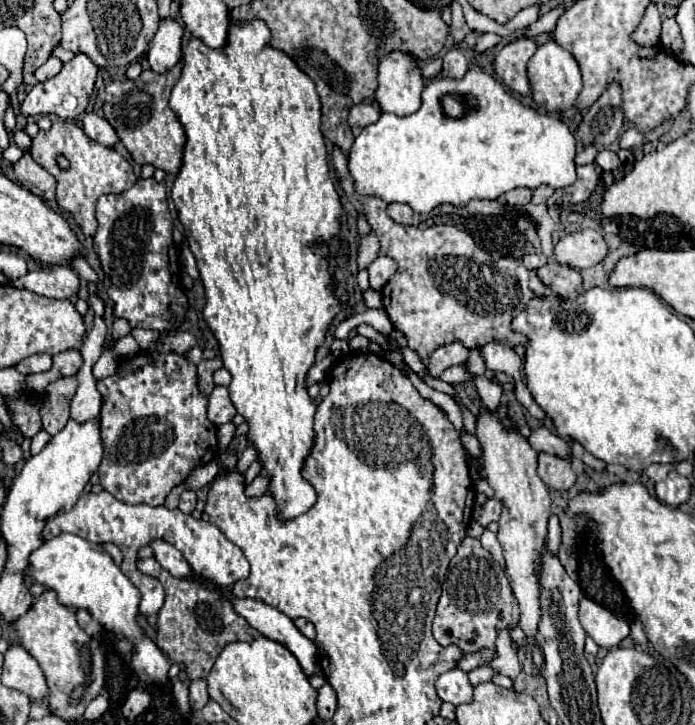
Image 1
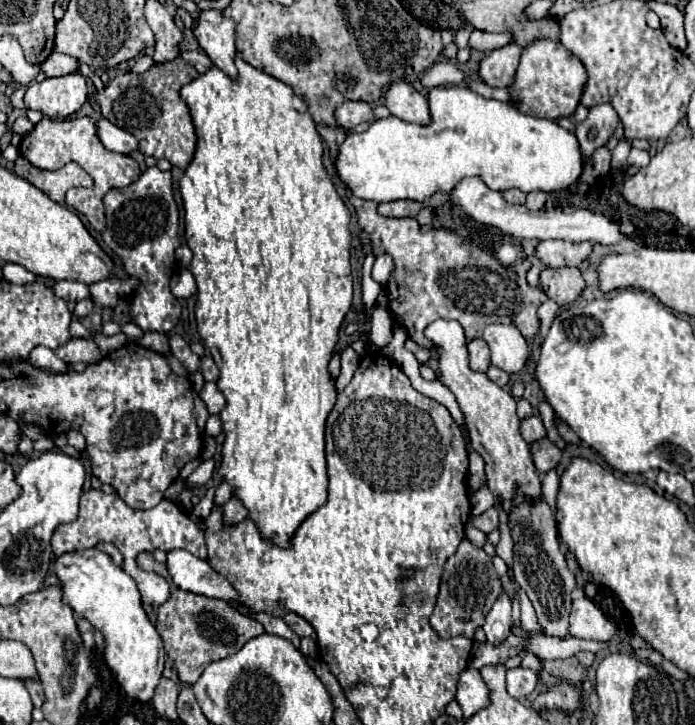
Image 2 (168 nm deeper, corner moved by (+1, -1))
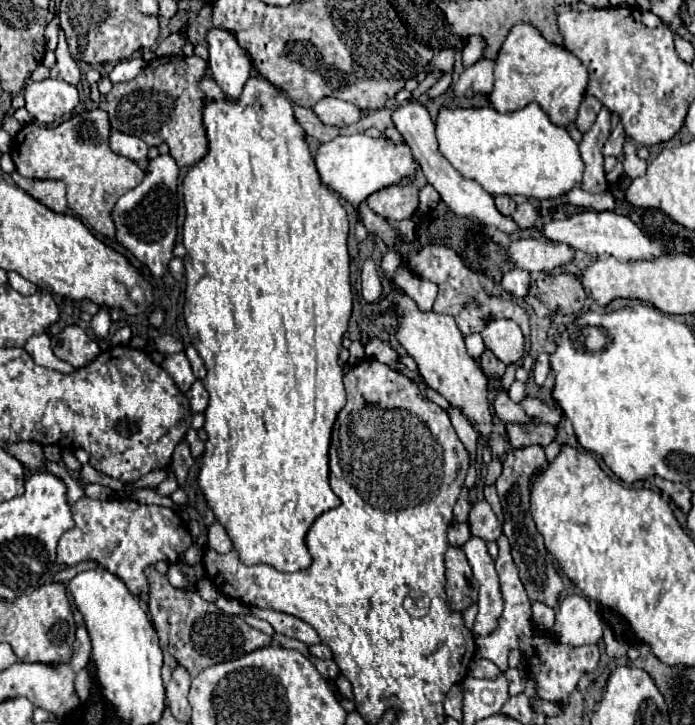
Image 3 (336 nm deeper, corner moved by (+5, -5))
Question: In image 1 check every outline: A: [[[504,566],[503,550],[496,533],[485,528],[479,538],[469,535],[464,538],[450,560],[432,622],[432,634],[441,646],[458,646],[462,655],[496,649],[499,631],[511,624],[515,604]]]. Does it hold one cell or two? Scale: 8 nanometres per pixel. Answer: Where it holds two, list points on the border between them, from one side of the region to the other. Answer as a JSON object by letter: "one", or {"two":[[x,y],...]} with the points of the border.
{"A":{"two":[[478,538],[480,544],[503,567]]}}

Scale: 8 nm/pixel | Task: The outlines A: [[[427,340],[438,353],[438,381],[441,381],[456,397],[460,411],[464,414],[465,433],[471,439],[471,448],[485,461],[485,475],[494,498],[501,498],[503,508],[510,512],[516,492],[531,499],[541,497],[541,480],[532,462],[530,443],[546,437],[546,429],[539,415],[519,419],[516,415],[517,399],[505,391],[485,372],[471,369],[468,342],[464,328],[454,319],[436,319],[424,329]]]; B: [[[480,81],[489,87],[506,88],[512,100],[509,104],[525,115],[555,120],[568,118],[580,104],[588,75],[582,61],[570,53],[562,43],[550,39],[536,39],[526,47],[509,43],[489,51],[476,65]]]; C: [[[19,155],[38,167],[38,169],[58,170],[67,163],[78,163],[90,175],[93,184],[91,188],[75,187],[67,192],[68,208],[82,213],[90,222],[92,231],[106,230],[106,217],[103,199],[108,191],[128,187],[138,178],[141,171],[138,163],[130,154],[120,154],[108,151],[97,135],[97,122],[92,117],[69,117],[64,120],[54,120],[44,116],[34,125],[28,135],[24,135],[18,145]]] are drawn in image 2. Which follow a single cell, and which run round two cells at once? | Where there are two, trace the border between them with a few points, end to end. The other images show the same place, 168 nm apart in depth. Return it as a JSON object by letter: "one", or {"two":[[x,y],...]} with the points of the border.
{"A":{"two":[[521,419],[519,421],[519,433],[529,444]]},"B":{"two":[[523,48],[519,54],[513,79],[504,87]]},"C":"one"}

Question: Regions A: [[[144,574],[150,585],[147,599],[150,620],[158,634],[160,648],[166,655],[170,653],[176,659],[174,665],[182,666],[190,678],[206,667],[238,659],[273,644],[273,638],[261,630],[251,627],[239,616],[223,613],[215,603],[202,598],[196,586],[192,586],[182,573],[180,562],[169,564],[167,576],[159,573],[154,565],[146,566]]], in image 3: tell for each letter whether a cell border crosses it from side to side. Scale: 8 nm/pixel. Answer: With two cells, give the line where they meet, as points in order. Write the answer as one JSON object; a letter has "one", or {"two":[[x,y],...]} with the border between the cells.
{"A":{"two":[[167,576],[167,580],[176,588],[183,589],[193,586]]}}

